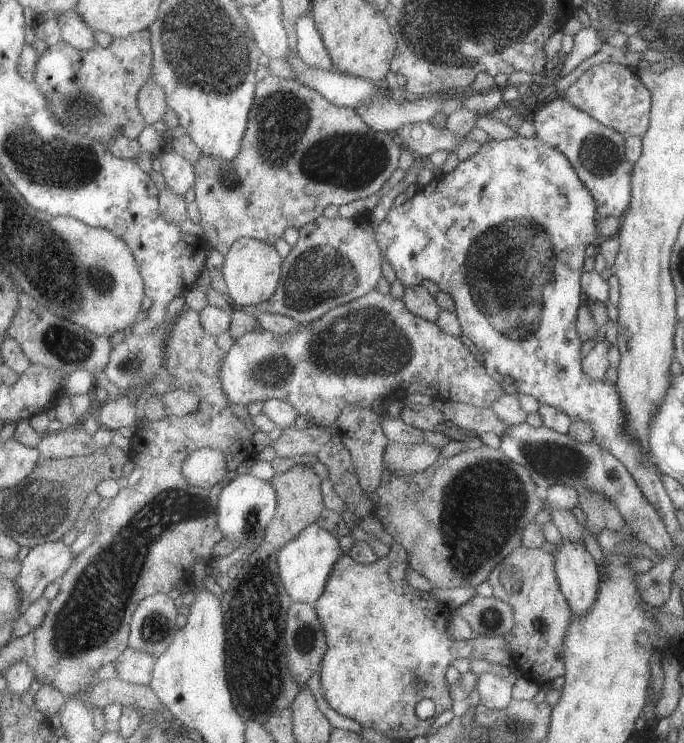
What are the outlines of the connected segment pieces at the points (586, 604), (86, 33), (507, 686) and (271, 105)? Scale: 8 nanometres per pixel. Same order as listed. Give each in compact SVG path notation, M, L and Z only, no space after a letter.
M561 537L553 545L553 570L559 590L572 614L583 616L585 612L589 612L597 596L600 578L597 565L582 539L569 542Z
M74 10L61 13L59 22L61 22L63 41L72 44L73 48L88 51L99 46L96 30Z
M509 672L507 677L493 673L477 674L476 690L479 694L479 703L489 710L501 710L507 708L512 699L511 688L517 677Z
M268 71L268 74L257 84L256 93L256 103L253 104L248 131L245 132L245 140L243 146L241 146L240 155L235 160L225 160L225 158L217 158L217 156L211 156L211 154L203 154L201 160L194 164L197 173L194 192L195 201L201 214L200 223L205 229L208 227L215 229L218 234L216 248L224 255L230 251L233 244L240 238L256 238L273 245L277 240L281 240L285 236L285 230L289 226L299 230L304 228L307 223L319 219L323 214L323 210L329 204L334 204L338 207L341 204L349 204L353 200L365 200L371 194L377 194L385 186L385 182L393 176L393 172L400 168L400 158L403 154L403 145L394 133L373 130L361 116L357 116L354 108L337 106L330 100L327 100L320 92L301 84L299 81L284 79Z

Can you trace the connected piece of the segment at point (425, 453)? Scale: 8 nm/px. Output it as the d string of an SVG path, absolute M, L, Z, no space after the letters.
M390 440L384 453L386 468L393 474L415 474L425 471L441 458L441 448L432 444L398 443Z

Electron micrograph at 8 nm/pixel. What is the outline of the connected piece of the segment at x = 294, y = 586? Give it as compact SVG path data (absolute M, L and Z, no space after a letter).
M320 524L309 525L277 554L280 577L294 602L315 604L324 594L337 561L343 556L341 539Z

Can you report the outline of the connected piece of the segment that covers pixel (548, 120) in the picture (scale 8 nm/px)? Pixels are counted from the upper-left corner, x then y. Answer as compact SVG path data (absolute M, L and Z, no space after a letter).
M562 93L552 97L532 114L534 137L543 144L556 148L571 164L579 182L587 188L595 202L597 218L595 222L612 216L621 219L628 207L630 194L630 178L632 165L627 162L624 150L624 138L607 126L585 114L582 110L571 106Z

